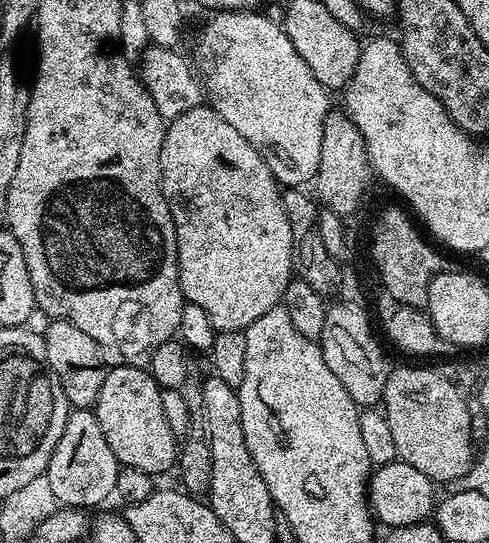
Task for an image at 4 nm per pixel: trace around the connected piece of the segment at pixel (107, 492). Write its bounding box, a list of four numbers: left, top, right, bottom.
[45,408,119,511]

